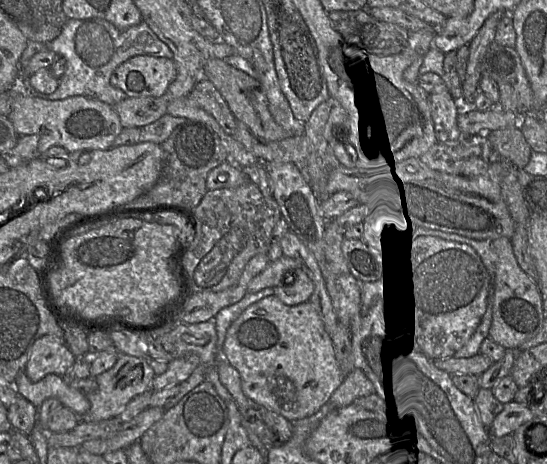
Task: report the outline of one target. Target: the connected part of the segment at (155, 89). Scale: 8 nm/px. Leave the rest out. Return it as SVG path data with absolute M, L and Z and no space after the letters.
M138 55L119 65L110 77L110 84L122 90L127 97L160 97L165 94L176 77L176 67L172 59Z

